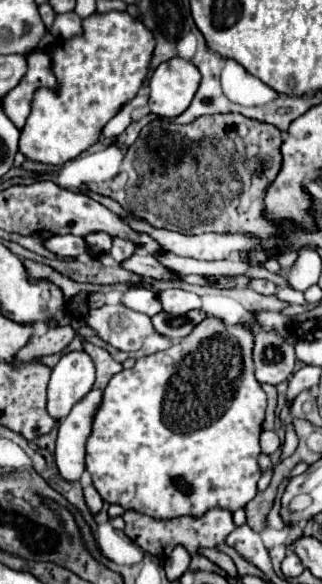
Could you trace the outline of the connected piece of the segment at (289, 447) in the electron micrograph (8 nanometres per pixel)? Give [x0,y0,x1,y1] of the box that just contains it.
[281,425,297,461]

